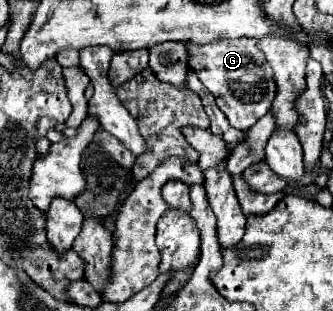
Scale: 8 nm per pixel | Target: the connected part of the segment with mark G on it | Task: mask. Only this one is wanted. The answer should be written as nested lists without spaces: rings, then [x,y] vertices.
[[[220,39],[196,47],[188,43],[188,53],[190,67],[196,71],[202,85],[216,97],[216,105],[234,129],[248,131],[262,115],[268,113],[276,95],[276,83],[272,79],[272,69],[254,39]]]

